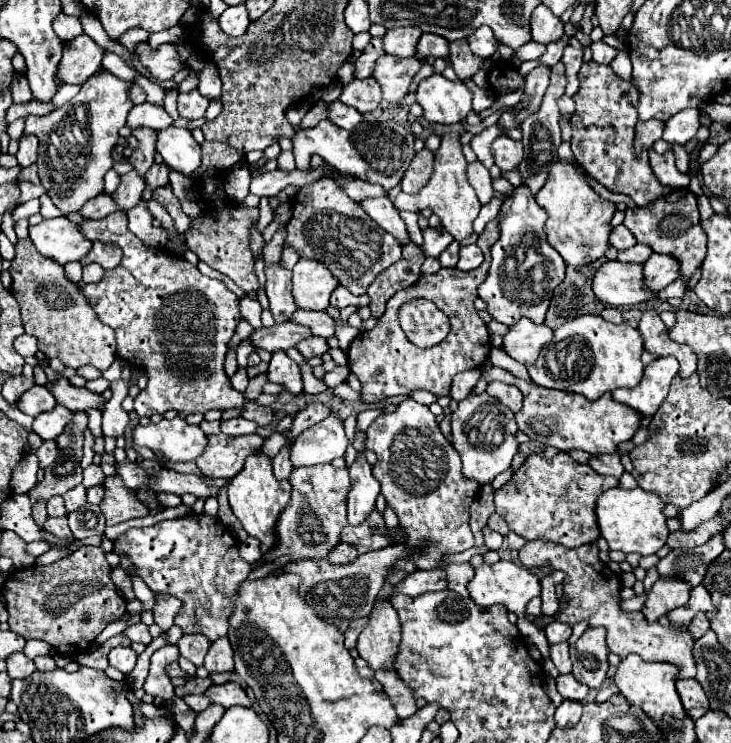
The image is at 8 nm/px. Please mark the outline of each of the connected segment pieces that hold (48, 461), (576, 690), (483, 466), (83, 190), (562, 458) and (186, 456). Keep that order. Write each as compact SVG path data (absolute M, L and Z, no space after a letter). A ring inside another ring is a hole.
M44 441L42 447L36 451L36 455L38 455L40 467L52 465L56 461L56 457L58 457L58 445L56 445L56 441Z
M560 675L560 677L556 679L556 685L558 685L558 691L560 691L560 695L562 695L564 699L580 701L580 703L584 703L584 699L588 697L588 691L590 691L586 685L574 681L572 675Z
M482 393L468 395L464 401L460 401L458 409L452 413L452 445L462 457L464 477L474 479L478 485L486 485L492 483L496 475L504 473L518 451L516 431L518 427L514 413L494 397Z
M98 71L88 77L80 93L64 107L48 117L26 119L24 135L36 135L40 139L36 165L42 173L42 185L64 215L76 213L88 199L104 191L102 177L112 167L112 147L134 107L130 99L132 85L132 81L118 79L110 71Z
M560 451L552 459L530 455L512 479L494 493L494 503L496 513L522 539L540 539L574 549L596 541L600 535L594 505L600 493L616 485L618 481L614 477L598 475L590 465L574 461L566 451Z
M174 417L146 427L136 425L132 439L140 447L162 455L168 461L196 461L206 449L206 435L198 425L188 425L184 419Z

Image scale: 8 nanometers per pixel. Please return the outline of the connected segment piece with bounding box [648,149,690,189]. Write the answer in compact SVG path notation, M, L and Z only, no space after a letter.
M650 149L648 155L650 155L652 171L658 177L658 181L662 181L662 185L668 185L668 187L674 187L674 189L686 189L690 185L690 177L676 169L672 151L658 155L654 149Z

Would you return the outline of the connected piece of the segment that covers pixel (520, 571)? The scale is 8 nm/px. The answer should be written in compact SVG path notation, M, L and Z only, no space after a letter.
M498 561L494 565L480 565L476 567L476 575L474 579L468 583L468 593L470 599L476 605L482 607L492 607L492 605L504 605L508 611L516 613L518 616L517 627L522 636L530 642L534 642L544 659L549 659L549 643L544 635L544 630L535 627L534 623L527 620L525 611L526 605L530 599L540 595L540 581L534 573L530 573L526 567L518 567L512 561Z

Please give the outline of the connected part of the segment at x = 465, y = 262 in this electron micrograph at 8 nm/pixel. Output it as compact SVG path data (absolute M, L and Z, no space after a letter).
M466 245L460 249L460 259L458 259L458 269L460 271L472 271L476 267L480 267L484 261L482 257L482 251L478 245Z

